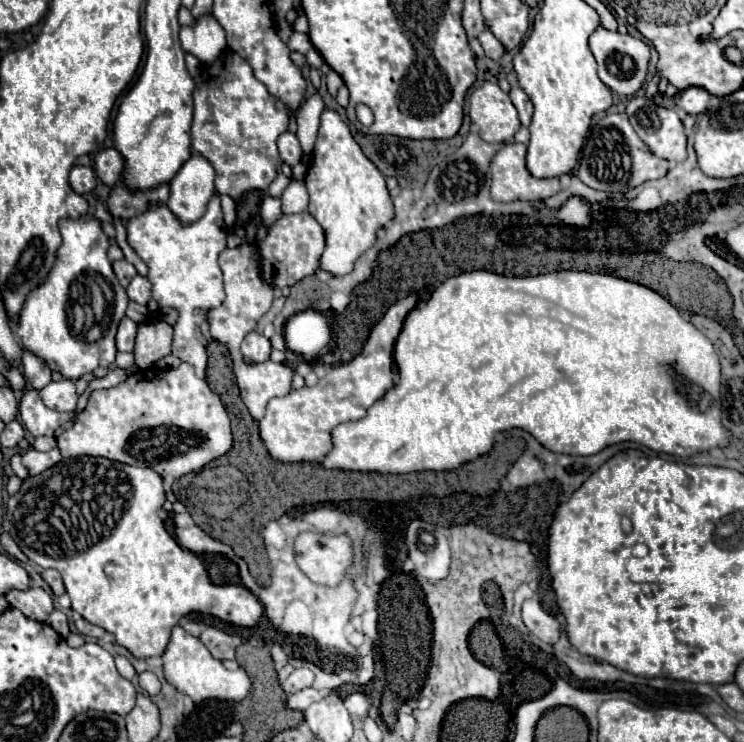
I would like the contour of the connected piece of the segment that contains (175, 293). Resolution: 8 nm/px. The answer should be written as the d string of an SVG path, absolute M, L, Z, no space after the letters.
M214 194L208 202L206 214L190 226L182 226L164 204L152 204L150 210L128 220L128 244L148 266L152 296L160 306L172 306L178 310L172 354L182 362L192 364L200 378L204 378L208 362L208 340L202 336L200 324L206 320L206 312L210 308L218 308L224 300L222 270L218 266L218 254L226 248L228 232L224 230L226 224L222 220L218 194Z

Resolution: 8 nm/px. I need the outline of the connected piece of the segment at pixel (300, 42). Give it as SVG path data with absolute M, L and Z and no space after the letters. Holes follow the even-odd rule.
M293 31L287 44L291 52L300 52L304 55L306 54L306 50L308 50L308 48L313 47L308 34L299 33L296 31ZM298 46L300 46L300 50L298 50Z

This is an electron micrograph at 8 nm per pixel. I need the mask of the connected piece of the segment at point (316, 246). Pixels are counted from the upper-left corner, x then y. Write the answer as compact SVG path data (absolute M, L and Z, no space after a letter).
M308 212L290 214L290 216L284 214L268 230L268 234L258 242L260 256L262 256L264 280L272 286L278 286L278 288L294 286L298 280L302 280L304 276L310 276L318 270L320 256L324 252L324 244L326 244L324 232L322 232L320 224Z

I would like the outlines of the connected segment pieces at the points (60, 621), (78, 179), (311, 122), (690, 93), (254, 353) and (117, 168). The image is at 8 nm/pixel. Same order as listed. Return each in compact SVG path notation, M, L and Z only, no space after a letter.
M54 610L54 612L50 614L48 624L50 624L62 638L66 638L68 632L70 632L70 630L68 630L68 618L66 618L66 614L60 612L60 610Z
M74 166L70 172L70 186L76 194L92 192L96 186L96 176L88 166Z
M314 94L302 104L302 108L296 114L296 118L298 118L298 132L296 132L296 136L298 136L306 156L314 148L314 140L316 140L316 134L318 134L318 120L320 120L322 110L324 110L324 102L322 102L320 94Z
M688 88L676 96L676 106L680 106L684 112L696 116L696 114L706 112L708 100L710 100L710 94L704 88Z
M250 332L246 334L244 342L242 342L242 354L248 362L264 362L270 358L270 340L266 336L262 336L260 332Z
M104 148L94 158L94 170L106 186L114 186L122 176L124 160L116 148Z

